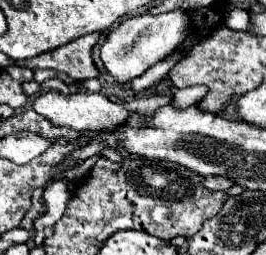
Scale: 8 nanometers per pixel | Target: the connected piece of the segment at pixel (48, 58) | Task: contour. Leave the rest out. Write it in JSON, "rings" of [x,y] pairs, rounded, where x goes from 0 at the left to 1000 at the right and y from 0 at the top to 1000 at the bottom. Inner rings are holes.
{"rings":[[[380,125],[305,141],[305,149],[244,173],[244,188],[229,180],[229,188],[207,188],[199,204],[169,204],[154,220],[132,220],[124,235],[79,235],[64,251],[94,259],[94,267],[207,267],[207,275],[259,290],[267,314],[282,314],[282,322],[327,314],[327,306],[365,306],[372,282],[342,227],[342,196],[365,173],[372,141],[380,141]]]}

